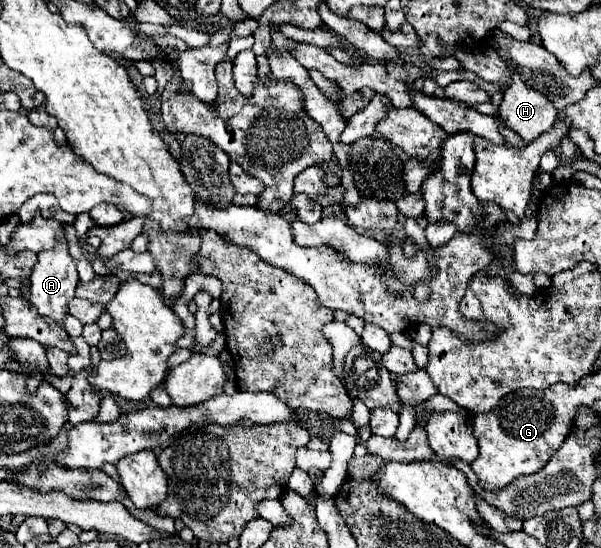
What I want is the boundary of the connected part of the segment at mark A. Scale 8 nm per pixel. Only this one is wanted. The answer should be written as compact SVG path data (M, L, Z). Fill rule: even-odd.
M59 235L57 245L51 251L39 253L39 261L31 273L31 297L29 297L29 301L31 301L31 305L37 307L39 315L45 315L57 323L63 323L63 319L67 317L67 303L69 303L69 299L75 297L77 283L79 283L79 277L77 277L75 259L69 255L67 241L63 239L63 235Z

